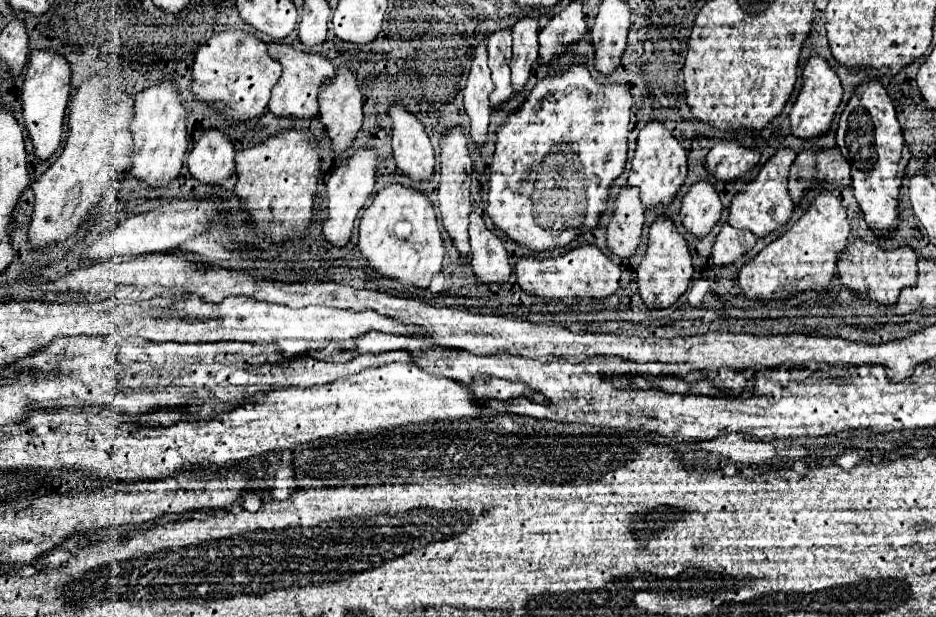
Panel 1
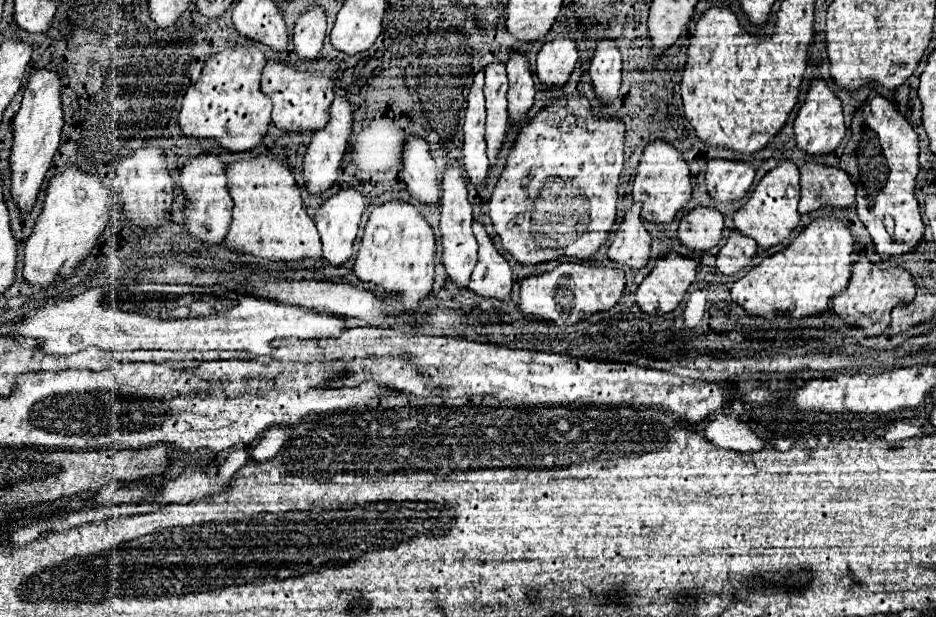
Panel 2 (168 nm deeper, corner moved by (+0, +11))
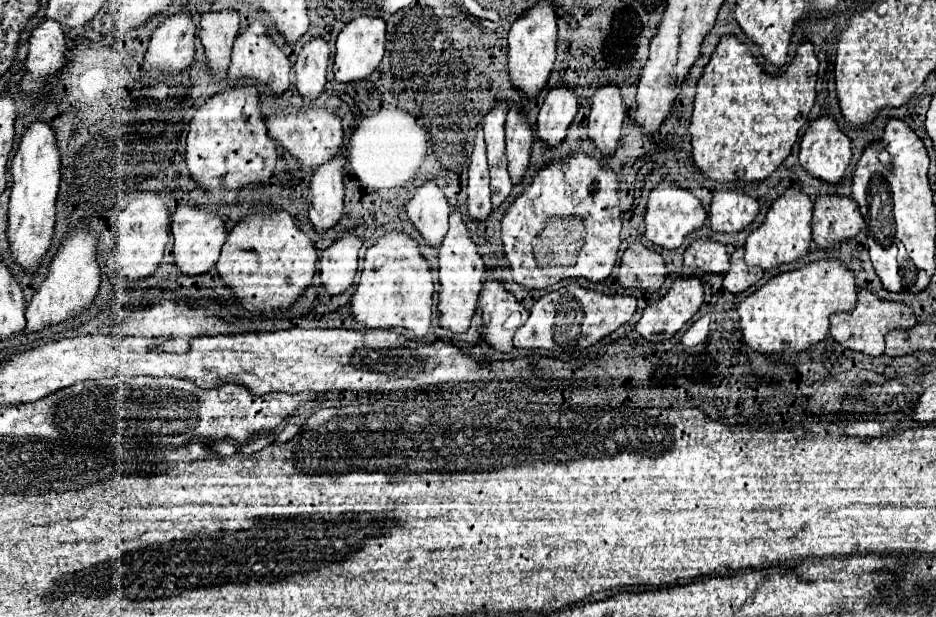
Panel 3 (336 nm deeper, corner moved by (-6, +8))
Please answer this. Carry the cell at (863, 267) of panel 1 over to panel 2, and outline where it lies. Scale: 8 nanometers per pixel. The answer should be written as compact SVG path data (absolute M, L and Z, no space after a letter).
M860 261L856 269L852 269L852 277L848 289L842 291L832 301L832 311L844 319L848 327L858 327L864 331L864 337L878 337L890 325L890 313L896 305L908 305L916 295L916 287L912 275L904 269L896 269L890 263L870 263Z

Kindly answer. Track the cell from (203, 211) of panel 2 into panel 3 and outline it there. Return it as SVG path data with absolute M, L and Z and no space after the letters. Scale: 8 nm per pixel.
M190 202L180 204L172 214L172 236L174 236L174 262L186 276L204 274L214 268L222 244L226 242L226 222L216 214L212 206L196 206Z

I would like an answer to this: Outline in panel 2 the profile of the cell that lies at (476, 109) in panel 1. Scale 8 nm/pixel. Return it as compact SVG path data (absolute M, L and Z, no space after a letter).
M484 73L474 77L474 83L468 93L468 109L464 117L464 147L462 147L462 169L464 175L480 187L488 177L488 161L486 161L486 141L484 141Z

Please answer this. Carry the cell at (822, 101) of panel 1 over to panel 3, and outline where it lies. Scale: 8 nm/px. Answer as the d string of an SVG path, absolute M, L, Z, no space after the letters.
M832 114L818 116L800 142L800 164L816 178L840 182L850 164L850 138L838 128Z

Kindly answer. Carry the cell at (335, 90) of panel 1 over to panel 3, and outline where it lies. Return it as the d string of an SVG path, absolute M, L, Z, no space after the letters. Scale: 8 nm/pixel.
M340 148L340 152L332 160L324 162L320 168L314 168L314 174L312 174L312 180L310 180L310 194L308 194L308 218L318 232L328 230L342 216L344 164L346 164L346 156L344 156L344 148Z

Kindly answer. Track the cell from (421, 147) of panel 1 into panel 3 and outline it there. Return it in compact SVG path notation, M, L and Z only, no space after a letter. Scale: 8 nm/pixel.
M426 180L416 188L414 196L406 204L406 214L432 246L440 244L448 232L450 204L434 180Z

